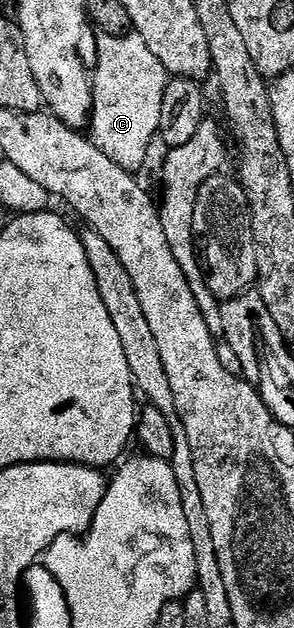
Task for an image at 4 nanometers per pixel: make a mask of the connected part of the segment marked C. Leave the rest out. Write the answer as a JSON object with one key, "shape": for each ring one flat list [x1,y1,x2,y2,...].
{"shape":[[135,31,120,37,101,32,98,37,90,138,115,164,138,173,148,159,151,142,159,134,165,86,170,76,146,41]]}

